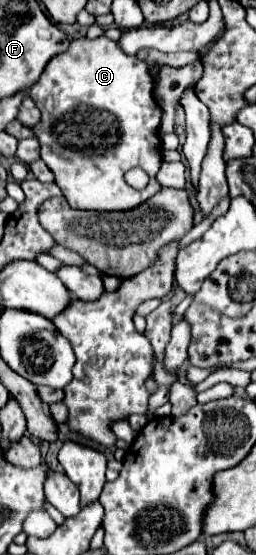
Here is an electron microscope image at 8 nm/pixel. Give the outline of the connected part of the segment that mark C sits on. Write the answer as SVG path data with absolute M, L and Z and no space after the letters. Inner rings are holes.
M107 37L77 39L65 53L49 61L49 67L45 67L43 75L31 87L29 95L41 111L41 121L37 127L33 127L35 137L41 143L41 159L55 175L55 183L73 209L131 211L131 207L139 207L145 203L145 199L151 199L157 191L161 191L155 175L163 161L159 139L159 123L163 111L153 99L153 79L147 73L147 65L143 61L125 55L117 43ZM133 167L141 167L149 175L149 183L141 191L131 189L123 179L125 171Z

